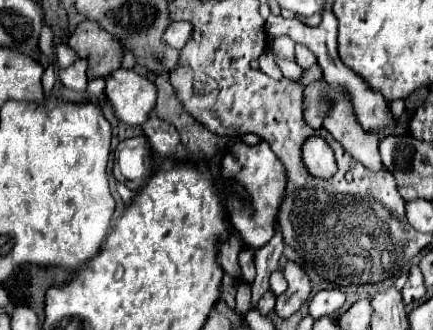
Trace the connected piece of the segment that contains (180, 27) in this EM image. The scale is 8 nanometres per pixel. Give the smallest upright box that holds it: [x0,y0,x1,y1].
[165,21,191,49]

